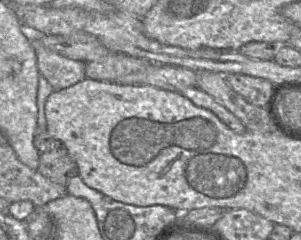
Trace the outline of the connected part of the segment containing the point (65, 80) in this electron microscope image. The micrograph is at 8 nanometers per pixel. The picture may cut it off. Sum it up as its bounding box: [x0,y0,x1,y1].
[30,32,86,91]

